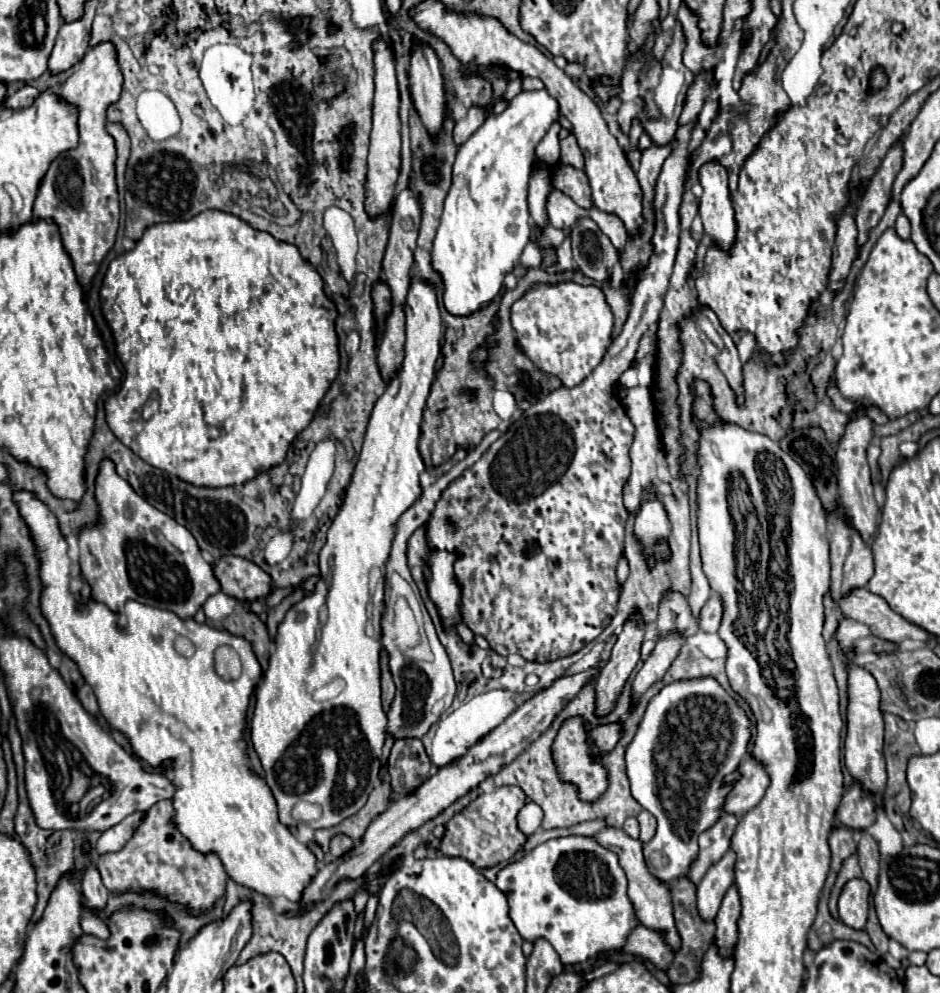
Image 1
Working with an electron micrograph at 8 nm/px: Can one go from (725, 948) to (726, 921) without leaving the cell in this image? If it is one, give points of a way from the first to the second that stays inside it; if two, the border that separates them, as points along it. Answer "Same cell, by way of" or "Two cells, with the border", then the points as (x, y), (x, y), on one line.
Same cell, by way of (730, 935)

